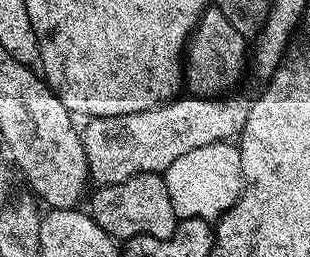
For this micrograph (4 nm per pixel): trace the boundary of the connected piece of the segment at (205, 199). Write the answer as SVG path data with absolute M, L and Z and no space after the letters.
M229 141L191 149L190 152L179 157L174 164L169 165L163 174L171 205L174 206L180 220L208 219L213 221L220 218L225 212L232 210L244 187L241 150Z

